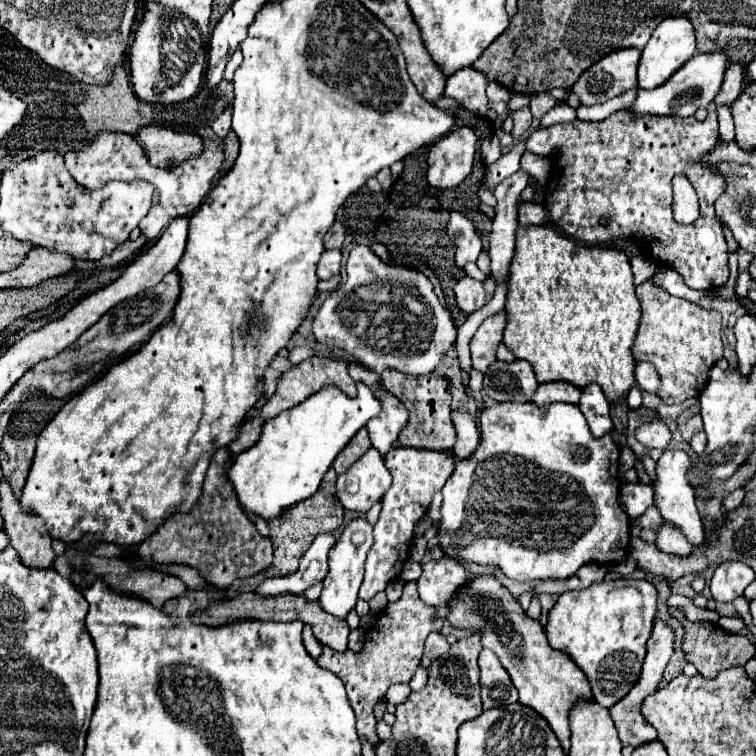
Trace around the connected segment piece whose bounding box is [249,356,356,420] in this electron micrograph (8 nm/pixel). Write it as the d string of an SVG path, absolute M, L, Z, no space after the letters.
M310 356L308 360L292 366L288 372L282 374L282 378L278 380L278 386L276 386L276 392L274 396L270 396L266 400L266 404L262 408L254 408L249 411L249 417L251 418L272 418L276 414L280 414L282 410L288 410L296 404L300 404L302 400L306 400L310 394L314 394L318 388L326 386L326 384L334 384L338 386L340 390L344 390L348 396L354 396L356 394L356 382L350 380L350 374L348 374L348 360L344 358L334 358L334 360L322 360L322 356Z

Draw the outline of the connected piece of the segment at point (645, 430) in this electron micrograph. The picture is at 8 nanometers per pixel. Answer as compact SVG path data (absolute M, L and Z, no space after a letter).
M664 420L644 422L636 430L636 440L640 444L644 444L646 448L666 448L670 438L672 438L672 432L670 432L670 428L666 426Z

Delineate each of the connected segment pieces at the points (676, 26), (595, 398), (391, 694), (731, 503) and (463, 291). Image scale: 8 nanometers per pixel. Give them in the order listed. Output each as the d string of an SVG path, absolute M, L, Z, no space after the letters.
M666 18L652 32L650 42L642 50L640 66L638 66L638 86L636 88L658 88L664 84L688 58L696 54L696 36L694 26L684 18Z
M588 384L586 388L582 388L582 398L580 398L578 406L580 406L584 418L588 420L588 426L596 438L604 436L612 430L610 402L606 400L606 396L598 388L598 384Z
M408 684L392 686L392 688L388 690L388 694L386 694L386 702L388 702L388 704L398 706L398 704L402 704L402 702L406 702L406 700L408 700L410 692L412 692L412 690L410 690L410 686L408 686Z
M734 490L734 492L730 492L728 496L724 496L724 500L722 500L722 508L724 508L724 512L728 512L728 510L740 506L742 498L744 498L744 490Z
M464 276L456 286L454 286L454 294L456 294L456 302L460 306L460 310L464 312L474 312L480 310L484 306L484 286L482 282Z

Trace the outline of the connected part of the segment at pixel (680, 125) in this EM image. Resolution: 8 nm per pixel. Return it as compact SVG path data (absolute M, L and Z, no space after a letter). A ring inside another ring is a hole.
M616 110L600 122L574 120L536 130L532 132L532 138L528 138L526 150L538 156L552 158L552 176L546 186L546 208L550 210L550 220L566 234L586 244L604 244L616 238L636 238L642 250L646 254L650 252L650 258L654 262L672 266L690 288L714 290L718 286L724 286L728 280L726 240L722 234L722 224L714 214L714 202L724 192L726 184L720 174L714 174L710 168L694 164L694 160L712 150L716 142L718 118L714 110L708 112L708 118L704 122L698 122L692 116L638 116L638 120L630 120L624 110ZM674 174L686 174L700 198L700 216L694 224L678 224L672 218ZM600 218L606 218L608 224L602 226Z

